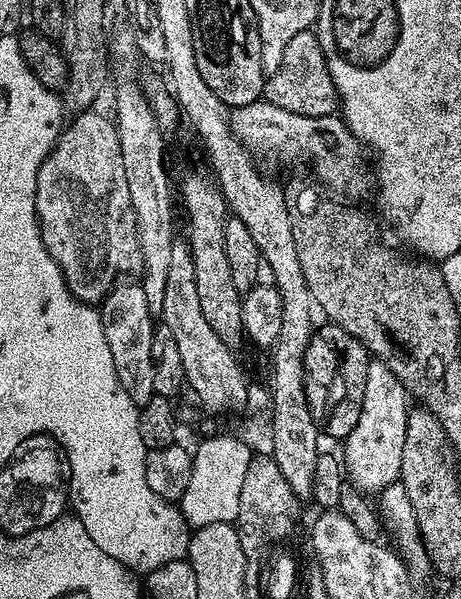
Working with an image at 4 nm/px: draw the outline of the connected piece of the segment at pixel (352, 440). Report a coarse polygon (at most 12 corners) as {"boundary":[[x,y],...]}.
{"boundary":[[372,361],[344,471],[363,493],[399,482],[408,396]]}

